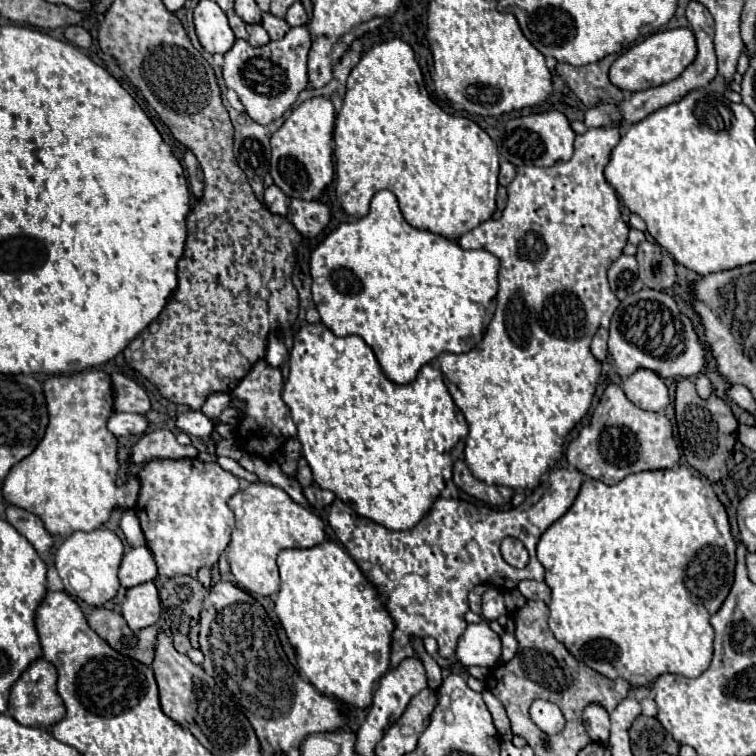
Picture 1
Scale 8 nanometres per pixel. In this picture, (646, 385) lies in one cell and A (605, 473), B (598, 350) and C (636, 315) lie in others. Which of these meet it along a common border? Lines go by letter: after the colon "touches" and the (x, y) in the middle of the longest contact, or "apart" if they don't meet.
A: touches (635, 404)
B: apart
C: touches (649, 370)

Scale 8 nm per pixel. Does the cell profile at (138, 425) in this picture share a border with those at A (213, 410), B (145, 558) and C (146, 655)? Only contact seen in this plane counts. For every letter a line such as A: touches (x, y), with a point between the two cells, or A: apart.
A: apart
B: apart
C: apart

